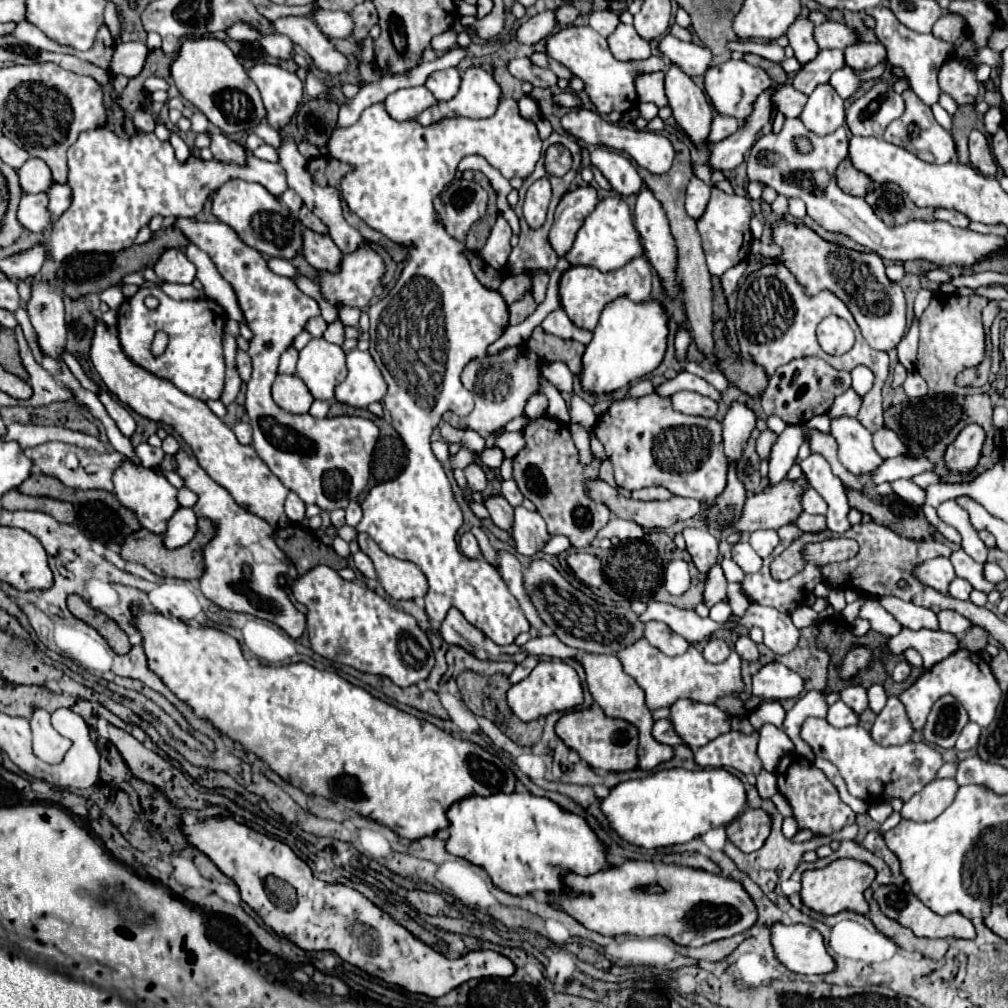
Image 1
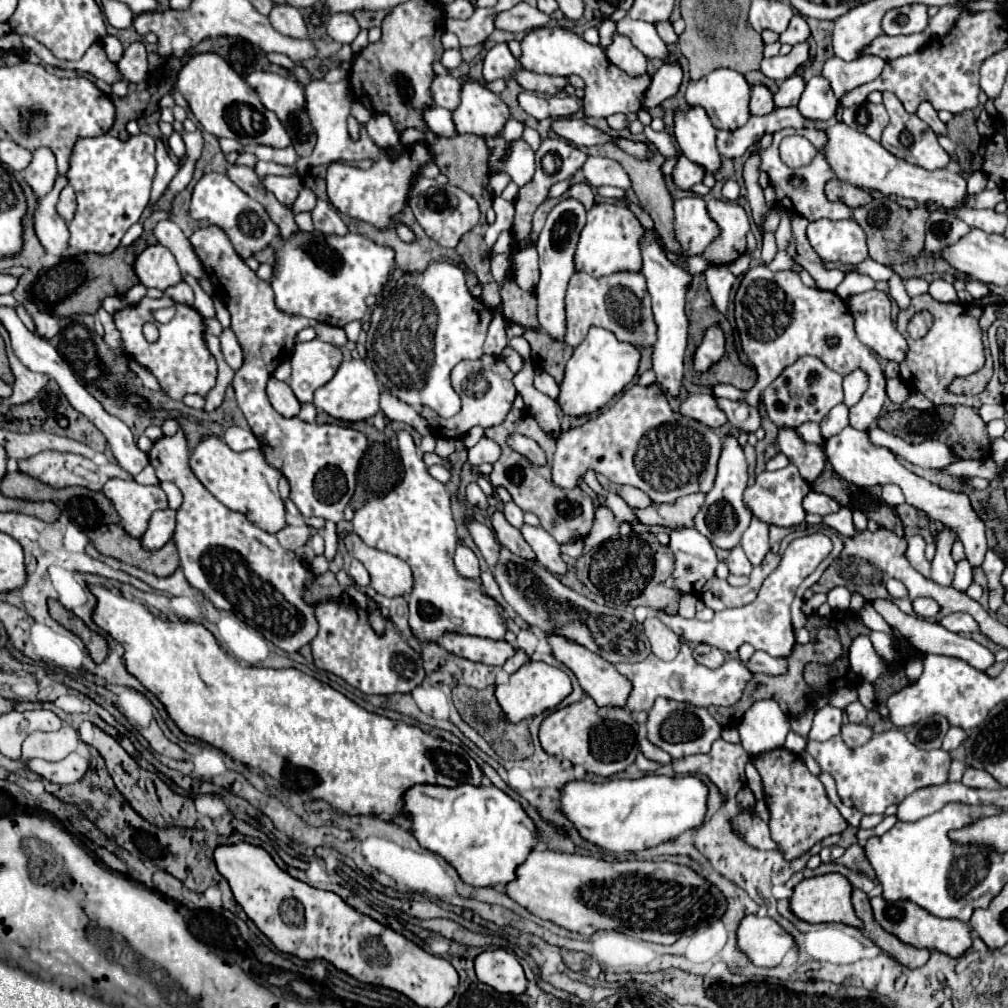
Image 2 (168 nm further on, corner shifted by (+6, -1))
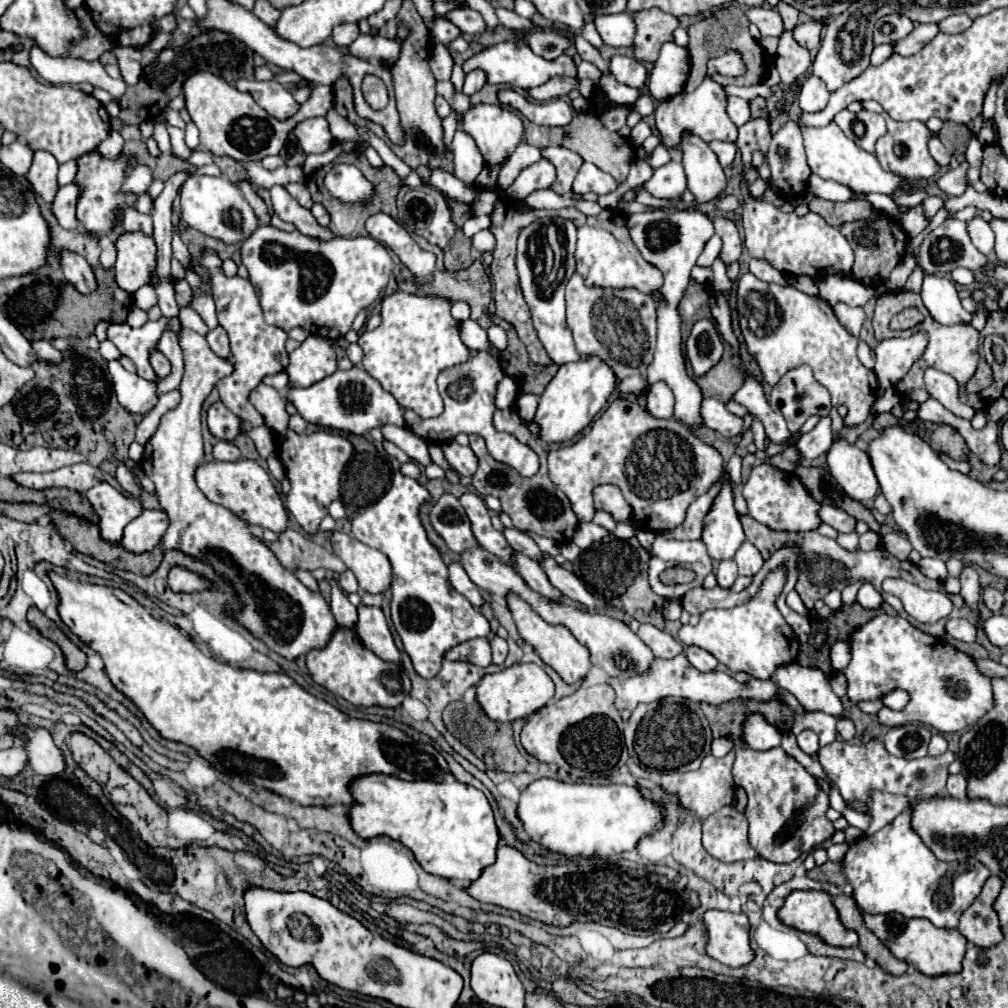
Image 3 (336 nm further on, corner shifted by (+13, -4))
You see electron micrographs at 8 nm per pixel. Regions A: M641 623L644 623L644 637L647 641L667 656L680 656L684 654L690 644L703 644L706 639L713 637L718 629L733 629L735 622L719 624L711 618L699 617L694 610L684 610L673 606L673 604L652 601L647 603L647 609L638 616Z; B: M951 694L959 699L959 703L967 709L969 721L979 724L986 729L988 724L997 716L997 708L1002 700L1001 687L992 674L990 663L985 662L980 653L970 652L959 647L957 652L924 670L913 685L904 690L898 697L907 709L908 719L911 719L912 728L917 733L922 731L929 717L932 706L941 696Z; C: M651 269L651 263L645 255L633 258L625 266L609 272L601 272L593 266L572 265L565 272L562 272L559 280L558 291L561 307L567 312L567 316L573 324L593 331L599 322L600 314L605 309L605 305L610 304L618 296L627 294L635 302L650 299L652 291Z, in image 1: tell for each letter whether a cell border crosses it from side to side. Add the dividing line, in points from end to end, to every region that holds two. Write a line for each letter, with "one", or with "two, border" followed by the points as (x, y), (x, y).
A: two, border (644, 623), (650, 620), (662, 621), (691, 643)
B: one
C: one

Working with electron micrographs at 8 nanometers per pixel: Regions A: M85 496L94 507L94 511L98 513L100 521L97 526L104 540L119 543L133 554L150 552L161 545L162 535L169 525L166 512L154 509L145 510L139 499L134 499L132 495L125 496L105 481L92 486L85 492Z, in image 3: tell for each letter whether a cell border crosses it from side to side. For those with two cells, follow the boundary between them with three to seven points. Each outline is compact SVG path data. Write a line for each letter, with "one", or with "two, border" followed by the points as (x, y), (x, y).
A: two, border (144, 510), (123, 530), (119, 543)

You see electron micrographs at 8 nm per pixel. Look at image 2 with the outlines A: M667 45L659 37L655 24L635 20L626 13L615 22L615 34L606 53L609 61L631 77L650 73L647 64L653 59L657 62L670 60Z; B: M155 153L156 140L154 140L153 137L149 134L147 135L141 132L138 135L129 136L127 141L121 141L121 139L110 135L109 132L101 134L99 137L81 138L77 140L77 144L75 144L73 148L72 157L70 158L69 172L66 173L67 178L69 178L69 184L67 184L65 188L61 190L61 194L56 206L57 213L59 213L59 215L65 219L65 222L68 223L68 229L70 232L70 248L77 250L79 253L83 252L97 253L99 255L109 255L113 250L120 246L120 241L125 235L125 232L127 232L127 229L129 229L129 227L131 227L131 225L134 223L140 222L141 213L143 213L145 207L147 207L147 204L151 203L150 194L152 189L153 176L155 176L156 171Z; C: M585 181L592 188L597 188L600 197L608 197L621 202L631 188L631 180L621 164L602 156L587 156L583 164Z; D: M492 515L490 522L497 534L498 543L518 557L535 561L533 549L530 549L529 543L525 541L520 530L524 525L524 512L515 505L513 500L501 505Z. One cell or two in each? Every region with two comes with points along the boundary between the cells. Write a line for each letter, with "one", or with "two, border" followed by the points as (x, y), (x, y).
A: two, border (615, 34), (625, 36), (649, 62)
B: two, border (70, 183), (75, 194), (76, 206), (69, 223)
C: two, border (597, 188), (601, 185), (609, 185), (625, 190)
D: two, border (500, 507), (504, 518), (519, 530)

